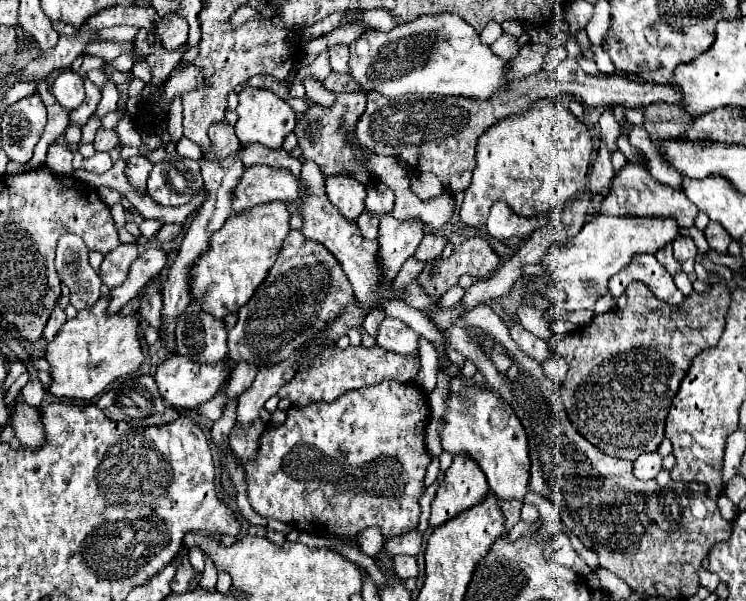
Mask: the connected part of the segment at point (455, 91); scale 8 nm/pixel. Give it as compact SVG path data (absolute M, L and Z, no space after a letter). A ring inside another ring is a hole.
M426 14L412 22L398 24L390 32L364 32L350 44L350 76L362 90L376 90L388 98L400 98L404 94L442 94L488 100L512 82L510 60L496 56L490 46L480 40L480 34L456 14Z

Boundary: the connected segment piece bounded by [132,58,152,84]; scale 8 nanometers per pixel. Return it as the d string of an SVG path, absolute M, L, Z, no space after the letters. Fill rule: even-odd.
M140 58L136 64L134 64L134 68L132 68L132 74L136 76L136 78L140 78L140 80L144 80L146 84L150 82L150 68L148 68L148 64L146 64L146 60L144 58Z

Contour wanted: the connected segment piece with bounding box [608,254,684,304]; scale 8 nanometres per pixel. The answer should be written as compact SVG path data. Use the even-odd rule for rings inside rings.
M638 254L634 256L634 260L624 266L618 274L614 274L608 282L608 292L612 296L612 300L616 302L620 298L620 294L624 294L626 286L634 280L642 280L646 286L650 286L658 298L662 298L664 302L672 302L678 304L682 302L684 294L676 288L676 284L672 282L672 276L658 264L658 260L654 256L648 254Z

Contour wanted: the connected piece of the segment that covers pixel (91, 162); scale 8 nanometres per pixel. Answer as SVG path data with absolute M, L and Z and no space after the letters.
M96 152L92 158L84 160L82 168L86 168L88 172L94 172L94 174L104 174L112 168L112 158L108 156L108 152Z

